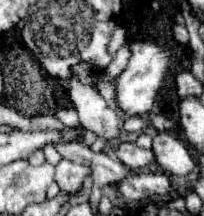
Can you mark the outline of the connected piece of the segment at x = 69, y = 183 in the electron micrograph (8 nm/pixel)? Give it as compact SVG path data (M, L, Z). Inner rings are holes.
M60 160L56 166L56 182L64 194L76 194L82 190L84 180L92 176L90 166L72 162L72 160Z

